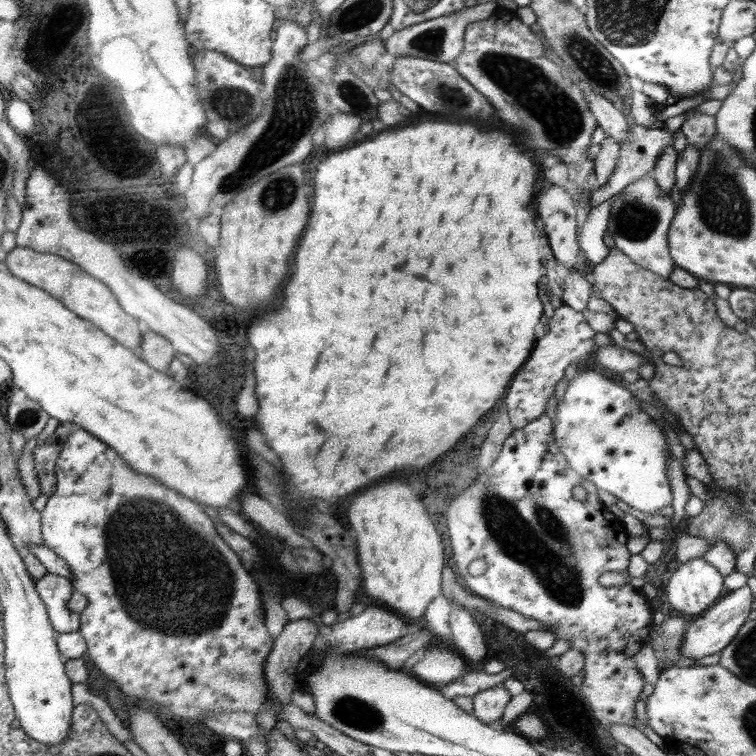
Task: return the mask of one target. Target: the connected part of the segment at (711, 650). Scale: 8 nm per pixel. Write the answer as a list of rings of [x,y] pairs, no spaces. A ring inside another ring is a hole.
[[[746,585],[734,590],[715,602],[708,610],[702,612],[697,620],[685,628],[683,641],[679,650],[684,658],[700,659],[720,652],[738,634],[740,627],[746,622],[755,598]]]

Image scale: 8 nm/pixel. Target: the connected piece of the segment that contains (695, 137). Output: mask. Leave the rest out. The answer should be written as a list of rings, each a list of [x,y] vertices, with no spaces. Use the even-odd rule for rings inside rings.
[[[696,108],[684,112],[682,115],[687,116],[687,119],[678,131],[686,136],[688,144],[695,146],[699,151],[703,150],[717,134],[715,116],[699,114]]]

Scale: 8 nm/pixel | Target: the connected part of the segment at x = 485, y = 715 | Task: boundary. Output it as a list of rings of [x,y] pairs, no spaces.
[[[495,684],[471,697],[473,700],[472,714],[487,725],[500,722],[510,698],[512,695],[507,691],[507,686]]]

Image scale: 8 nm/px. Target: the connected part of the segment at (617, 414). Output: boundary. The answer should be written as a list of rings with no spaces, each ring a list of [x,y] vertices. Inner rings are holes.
[[[601,370],[580,372],[570,382],[562,400],[559,401],[556,417],[553,419],[554,442],[560,454],[568,464],[594,483],[598,490],[611,492],[622,500],[640,510],[654,514],[664,506],[673,503],[673,494],[667,475],[667,460],[670,451],[664,431],[640,405],[640,400],[632,395],[623,384],[616,384],[605,376]]]

